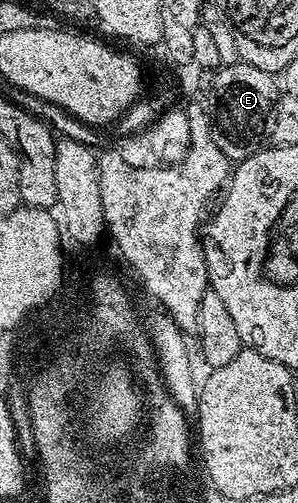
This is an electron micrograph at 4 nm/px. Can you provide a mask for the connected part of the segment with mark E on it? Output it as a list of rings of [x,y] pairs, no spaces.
[[[239,61],[218,67],[212,90],[214,111],[210,115],[210,132],[220,153],[232,161],[252,157],[267,142],[272,109],[280,94],[280,87],[274,84],[274,79],[271,72],[256,69],[251,63]]]

